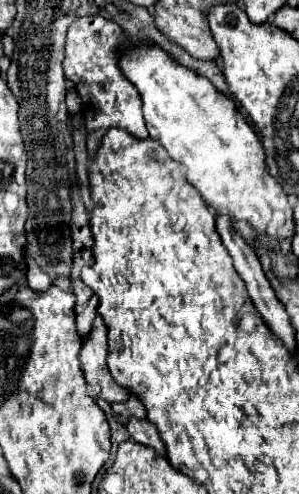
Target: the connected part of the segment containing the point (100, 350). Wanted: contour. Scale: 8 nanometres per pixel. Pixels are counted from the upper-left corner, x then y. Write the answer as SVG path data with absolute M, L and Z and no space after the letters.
M97 316L93 322L93 328L87 336L87 342L81 350L81 356L79 356L81 370L95 396L107 400L109 404L127 402L129 392L123 386L115 384L115 380L111 378L111 372L107 368L107 354L109 354L107 328L105 328L103 320Z

